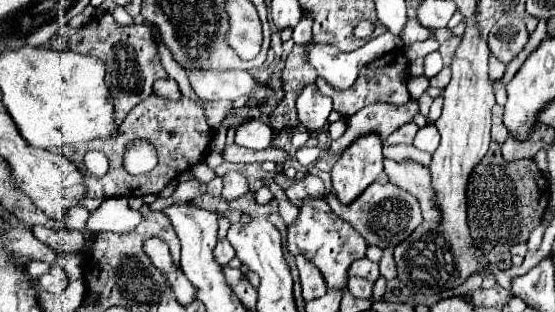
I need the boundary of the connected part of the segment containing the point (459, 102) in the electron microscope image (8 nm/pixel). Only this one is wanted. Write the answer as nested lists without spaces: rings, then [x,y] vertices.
[[[475,16],[467,20],[467,30],[463,34],[463,42],[455,52],[451,62],[451,82],[447,84],[443,96],[443,112],[441,118],[435,122],[441,144],[433,154],[431,160],[431,180],[439,198],[439,206],[443,206],[443,222],[431,224],[423,222],[411,238],[407,238],[401,246],[395,248],[395,262],[397,262],[397,276],[403,286],[411,288],[413,292],[423,292],[427,296],[439,294],[447,288],[455,288],[463,284],[463,280],[477,272],[477,262],[471,254],[471,236],[467,226],[467,204],[465,204],[465,190],[467,178],[475,164],[487,154],[489,140],[491,140],[491,108],[495,106],[493,84],[487,76],[487,56],[489,48],[487,42],[479,38],[479,30],[475,28]]]

